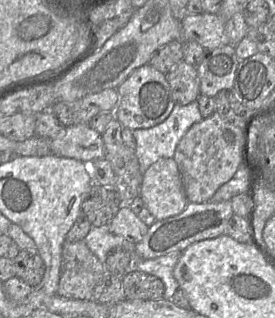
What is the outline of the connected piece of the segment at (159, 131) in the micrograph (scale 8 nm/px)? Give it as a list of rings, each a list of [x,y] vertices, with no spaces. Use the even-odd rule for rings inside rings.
[[[193,101],[188,105],[175,104],[169,116],[160,124],[133,130],[132,135],[136,141],[134,153],[140,173],[143,175],[150,165],[162,157],[173,158],[175,149],[187,130],[202,120],[198,102]]]

